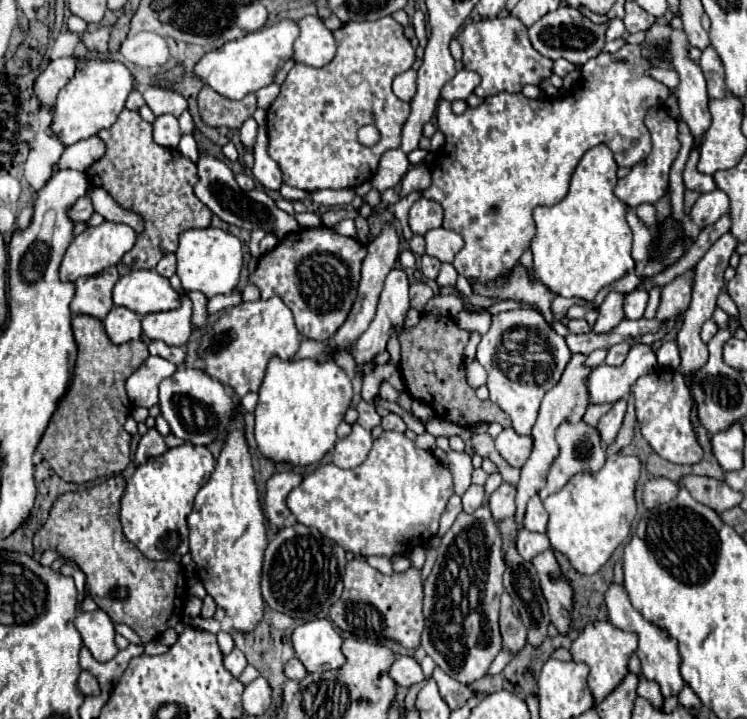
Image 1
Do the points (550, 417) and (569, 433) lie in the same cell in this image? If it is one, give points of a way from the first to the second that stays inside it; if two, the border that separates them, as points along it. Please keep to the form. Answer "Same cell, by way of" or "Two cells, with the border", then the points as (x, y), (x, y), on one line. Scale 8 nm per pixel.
Two cells, with the border (547, 483), (549, 469), (557, 458), (557, 453), (559, 453), (556, 440), (557, 429), (565, 421), (578, 423), (580, 420), (583, 420)

